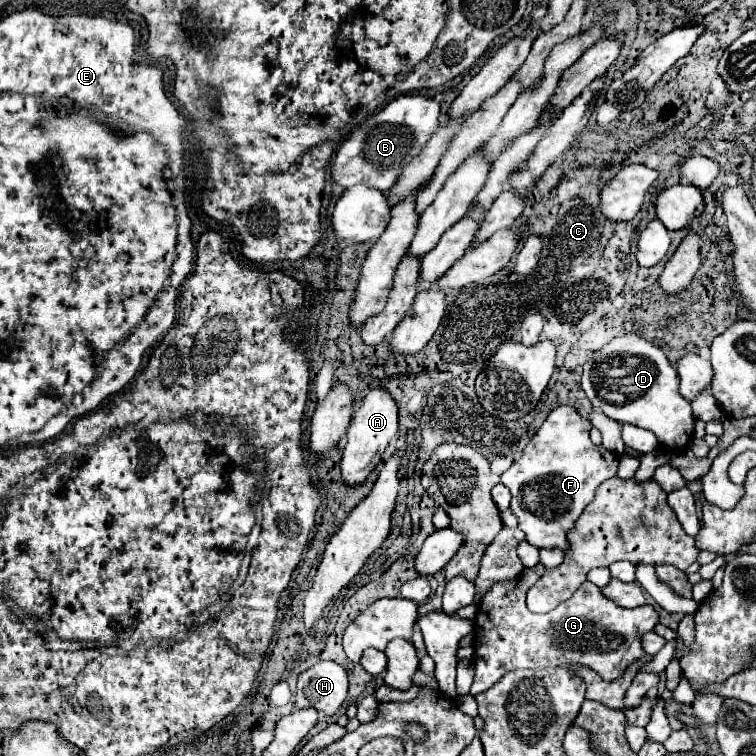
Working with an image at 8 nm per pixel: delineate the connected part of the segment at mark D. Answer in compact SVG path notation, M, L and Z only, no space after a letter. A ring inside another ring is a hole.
M622 335L612 339L604 349L596 351L584 365L582 373L582 389L586 391L588 399L596 409L602 409L610 419L622 419L622 423L640 425L648 431L652 431L658 437L660 447L664 447L670 453L676 453L680 449L686 449L692 441L692 429L694 429L694 415L690 403L680 395L678 391L678 373L668 363L666 355L660 351L660 347L654 347L650 341L646 341L640 335Z

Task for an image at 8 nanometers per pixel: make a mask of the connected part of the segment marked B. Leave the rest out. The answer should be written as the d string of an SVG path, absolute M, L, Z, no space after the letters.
M400 95L390 101L380 113L368 117L358 125L350 137L338 147L330 173L332 179L342 187L350 189L358 183L374 187L386 193L402 173L402 169L422 151L432 133L438 129L440 103L424 95Z

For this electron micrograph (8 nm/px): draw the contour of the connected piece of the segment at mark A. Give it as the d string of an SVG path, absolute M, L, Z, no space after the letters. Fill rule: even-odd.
M372 389L362 403L356 407L356 413L350 421L348 427L348 441L342 451L342 461L340 461L340 471L342 471L342 481L350 487L356 489L364 485L368 475L374 471L374 467L382 461L382 455L390 441L398 435L398 407L394 399L382 391L382 389Z

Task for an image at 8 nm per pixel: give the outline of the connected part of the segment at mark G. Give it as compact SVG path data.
M542 571L520 573L516 579L496 583L480 601L478 613L476 613L476 625L474 625L476 639L474 639L474 655L472 655L472 663L476 667L476 677L474 677L470 695L478 695L478 693L490 689L508 671L514 671L520 667L528 667L528 669L566 667L568 669L570 665L580 663L580 665L594 669L606 681L614 681L616 677L624 675L624 669L628 669L628 665L634 665L640 657L644 657L640 635L652 631L654 625L658 623L658 613L652 605L620 609L618 605L614 605L612 601L602 597L602 593L596 585L592 585L590 581L584 581L580 585L580 589L568 601L560 603L554 611L550 611L546 615L532 615L528 611L524 599L526 599L526 591L538 581L538 575L542 575Z

